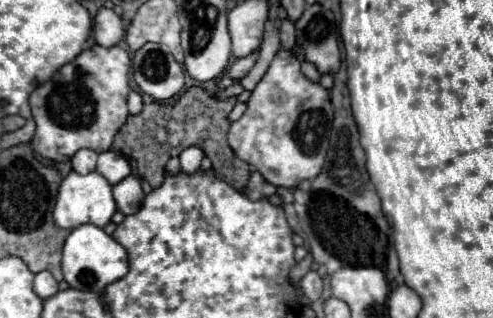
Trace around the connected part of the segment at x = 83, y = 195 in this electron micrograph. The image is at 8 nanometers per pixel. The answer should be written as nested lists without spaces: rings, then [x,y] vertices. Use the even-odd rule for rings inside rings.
[[[71,171],[63,179],[63,183],[59,187],[59,193],[57,193],[57,203],[55,203],[55,211],[53,211],[53,217],[55,217],[57,225],[63,227],[63,229],[75,229],[77,225],[83,225],[85,221],[89,221],[93,225],[105,227],[111,221],[113,213],[117,211],[111,189],[113,187],[109,185],[109,181],[97,171],[87,173],[87,175],[79,175],[79,173]]]

